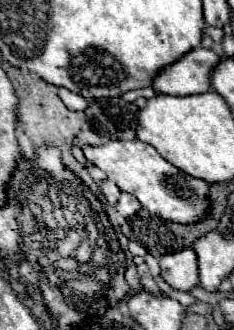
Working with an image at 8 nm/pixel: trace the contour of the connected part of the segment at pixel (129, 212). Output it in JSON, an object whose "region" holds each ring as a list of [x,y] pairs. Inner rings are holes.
{"region":[[[122,193],[118,203],[116,203],[116,209],[122,217],[132,217],[136,211],[140,211],[140,203],[136,197],[132,197],[130,193]]]}

